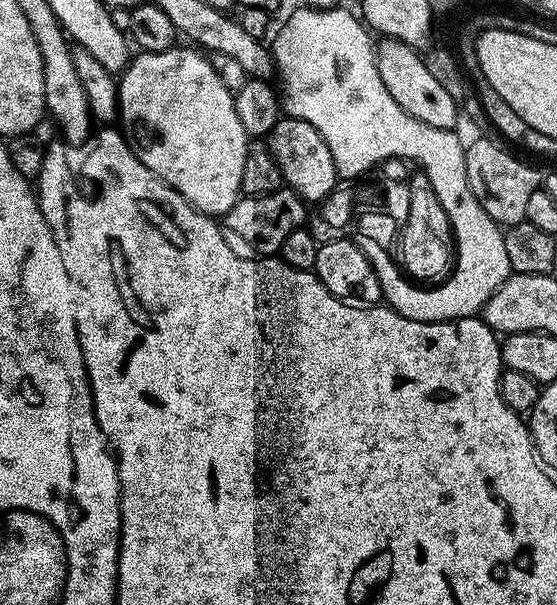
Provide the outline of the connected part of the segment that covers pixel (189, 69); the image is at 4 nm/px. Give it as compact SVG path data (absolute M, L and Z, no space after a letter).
M177 45L162 53L145 51L129 62L118 79L120 113L126 119L128 115L128 127L132 130L130 143L144 167L179 192L196 210L222 217L242 197L242 169L246 169L250 136L238 119L236 96L225 85L223 74L216 72L213 60L195 46L184 46L188 47Z

